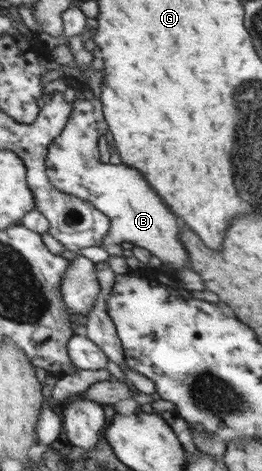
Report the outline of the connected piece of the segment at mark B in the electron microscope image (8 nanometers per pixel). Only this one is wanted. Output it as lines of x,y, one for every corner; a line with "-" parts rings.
72,77
64,78
67,87
75,88
76,100
74,100
74,112
70,116
67,134
57,138
55,147
51,148
51,154
46,158
46,166
50,182
62,192
91,202
100,212
106,214
110,222
110,231
108,236
103,240
102,247
108,251
108,254
114,256
123,256
121,253
122,242
132,242
135,246
147,248
154,256
157,256
162,262
167,262
174,269
174,272
180,268
188,267
189,260
187,252
182,248
180,234
178,234
178,222
176,216
168,210
168,206
160,200
160,196
148,186
148,182
142,178
142,174
126,164
104,164
100,160
100,150
98,149
98,140
100,136
108,133
102,102
94,96
94,92
87,85
78,82

